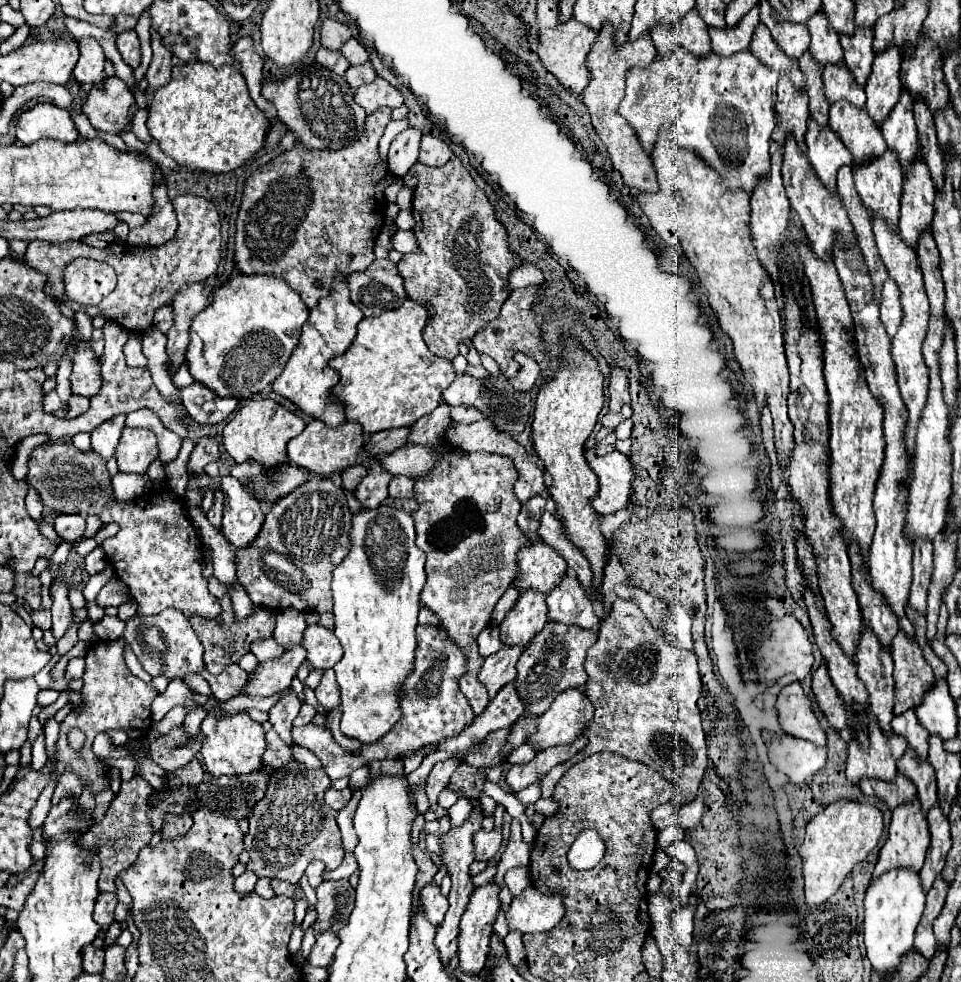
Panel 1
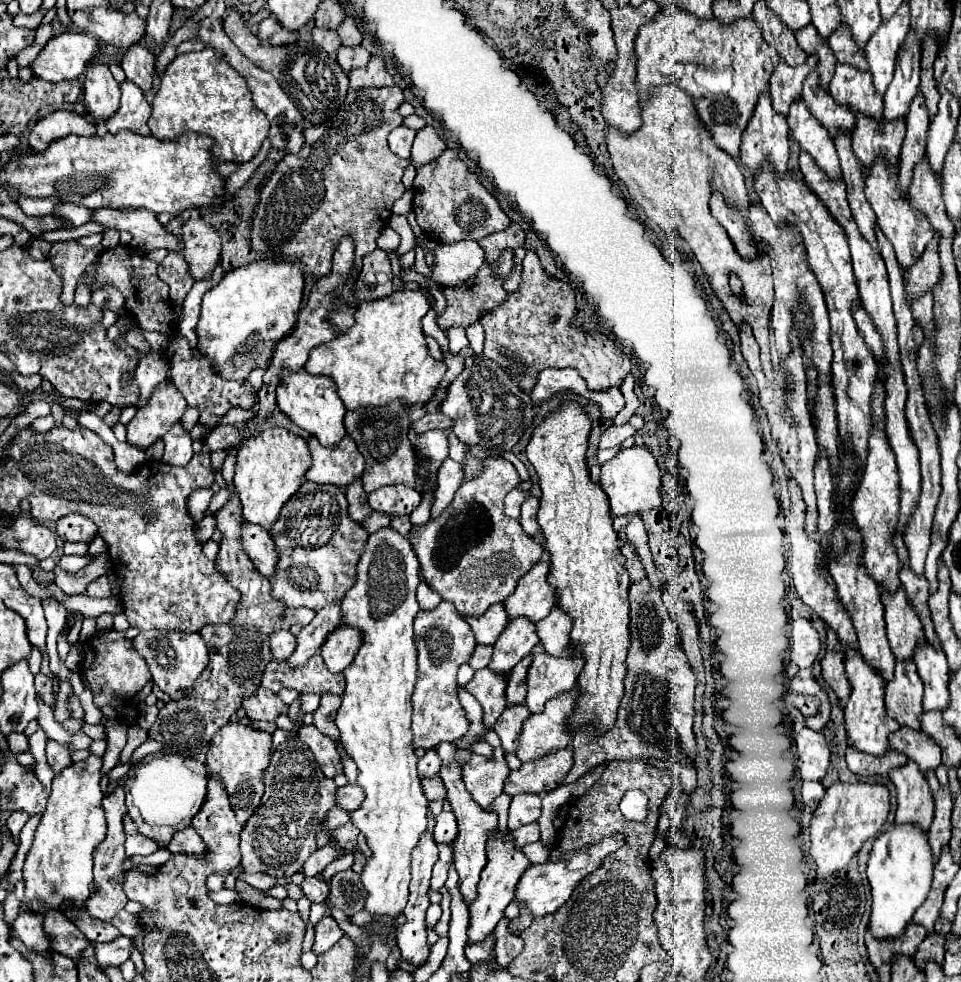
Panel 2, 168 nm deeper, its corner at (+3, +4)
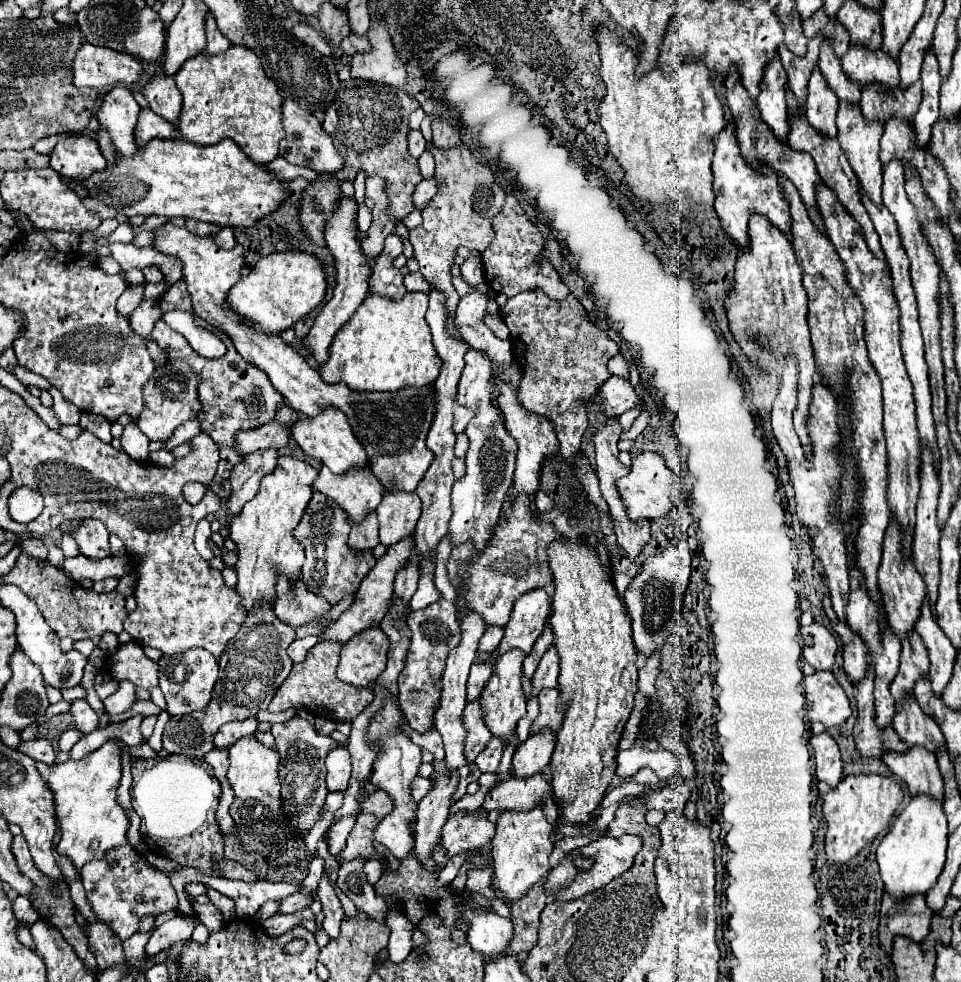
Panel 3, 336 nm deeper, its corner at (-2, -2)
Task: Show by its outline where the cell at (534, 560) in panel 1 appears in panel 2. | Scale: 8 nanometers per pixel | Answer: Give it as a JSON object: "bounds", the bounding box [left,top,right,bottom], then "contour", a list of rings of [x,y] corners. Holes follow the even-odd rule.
{"bounds":[504,561,556,623],"contour":[[[540,561],[520,579],[516,591],[504,601],[508,619],[526,617],[532,623],[538,623],[550,613],[556,605],[556,597],[554,589],[546,583],[548,569],[548,563]]]}

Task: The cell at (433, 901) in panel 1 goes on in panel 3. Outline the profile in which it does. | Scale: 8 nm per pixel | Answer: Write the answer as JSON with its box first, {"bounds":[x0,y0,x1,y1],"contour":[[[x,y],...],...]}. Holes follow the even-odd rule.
{"bounds":[443,809,495,859],"contour":[[[481,809],[467,815],[455,813],[443,827],[443,849],[447,859],[485,847],[491,841],[491,833],[495,833],[495,825],[483,817]]]}

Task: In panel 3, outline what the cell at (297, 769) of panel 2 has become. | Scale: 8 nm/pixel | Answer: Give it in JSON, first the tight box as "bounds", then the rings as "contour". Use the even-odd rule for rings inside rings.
{"bounds":[271,715,337,833],"contour":[[[297,715],[291,717],[289,721],[273,723],[271,733],[277,741],[277,753],[281,757],[279,781],[281,781],[283,813],[297,827],[297,831],[309,833],[309,829],[325,815],[325,797],[329,795],[329,789],[325,785],[323,761],[325,755],[333,747],[337,747],[337,743],[331,737],[315,733],[315,727]]]}

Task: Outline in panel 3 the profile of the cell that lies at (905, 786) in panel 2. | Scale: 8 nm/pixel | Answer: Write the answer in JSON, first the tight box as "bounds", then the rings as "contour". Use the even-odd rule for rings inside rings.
{"bounds":[883,747,943,797],"contour":[[[911,747],[907,753],[887,753],[887,757],[883,757],[883,763],[891,769],[893,775],[907,783],[911,797],[943,797],[943,779],[933,753],[927,753],[919,747]]]}

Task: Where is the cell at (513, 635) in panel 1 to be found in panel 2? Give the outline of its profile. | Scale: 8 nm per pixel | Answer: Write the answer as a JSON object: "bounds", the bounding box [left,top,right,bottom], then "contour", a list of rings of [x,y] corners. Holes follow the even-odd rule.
{"bounds":[488,619,536,675],"contour":[[[514,619],[506,625],[502,635],[494,643],[494,655],[488,669],[498,675],[510,675],[514,665],[526,655],[530,655],[536,645],[536,627],[528,619]]]}

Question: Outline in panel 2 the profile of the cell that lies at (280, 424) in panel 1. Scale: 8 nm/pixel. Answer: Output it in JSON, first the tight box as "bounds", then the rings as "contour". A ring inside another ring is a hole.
{"bounds":[234,429,310,531],"contour":[[[264,429],[238,449],[238,463],[234,475],[234,487],[244,507],[244,521],[260,525],[270,531],[272,523],[278,521],[284,503],[298,491],[302,479],[310,467],[310,451],[302,437],[292,435],[286,429]]]}

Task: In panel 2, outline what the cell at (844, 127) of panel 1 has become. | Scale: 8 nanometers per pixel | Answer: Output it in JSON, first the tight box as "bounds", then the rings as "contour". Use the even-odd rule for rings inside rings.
{"bounds":[830,63,882,119],"contour":[[[838,63],[836,65],[836,73],[830,81],[830,91],[834,95],[834,99],[838,103],[848,103],[852,107],[852,111],[860,111],[864,115],[870,115],[874,119],[882,119],[882,95],[878,95],[874,91],[874,83],[872,83],[872,75],[868,71],[860,71],[856,67],[846,67],[846,63]]]}

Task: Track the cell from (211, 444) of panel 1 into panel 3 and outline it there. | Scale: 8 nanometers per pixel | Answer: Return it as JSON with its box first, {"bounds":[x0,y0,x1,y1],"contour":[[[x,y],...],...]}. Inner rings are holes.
{"bounds":[233,425,291,455],"contour":[[[261,425],[257,429],[247,429],[247,431],[239,431],[235,435],[235,443],[233,449],[241,455],[251,453],[255,449],[267,449],[267,447],[285,447],[287,441],[291,439],[291,425],[283,427],[283,425]]]}

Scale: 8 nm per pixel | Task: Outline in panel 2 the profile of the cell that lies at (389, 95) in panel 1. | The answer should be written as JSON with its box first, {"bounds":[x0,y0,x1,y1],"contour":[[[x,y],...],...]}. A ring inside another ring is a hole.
{"bounds":[348,57,394,89],"contour":[[[370,57],[366,67],[358,67],[358,69],[350,69],[348,71],[348,79],[350,79],[350,87],[352,89],[362,89],[362,87],[386,87],[392,85],[394,79],[386,69],[386,63],[382,57]]]}

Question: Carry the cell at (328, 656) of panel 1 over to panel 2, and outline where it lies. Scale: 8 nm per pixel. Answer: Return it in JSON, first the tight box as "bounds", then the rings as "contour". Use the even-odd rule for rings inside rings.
{"bounds":[320,627,362,673],"contour":[[[340,627],[326,639],[320,649],[320,655],[324,657],[324,663],[332,673],[342,673],[354,661],[354,655],[358,653],[360,645],[362,635],[358,635],[354,627]]]}

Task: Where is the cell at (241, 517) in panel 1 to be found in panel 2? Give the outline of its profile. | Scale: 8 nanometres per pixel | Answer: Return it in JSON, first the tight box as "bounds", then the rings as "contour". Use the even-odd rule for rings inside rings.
{"bounds":[242,523,278,577],"contour":[[[242,523],[242,545],[246,555],[252,559],[256,569],[264,577],[272,577],[278,563],[278,551],[268,531],[258,525]]]}

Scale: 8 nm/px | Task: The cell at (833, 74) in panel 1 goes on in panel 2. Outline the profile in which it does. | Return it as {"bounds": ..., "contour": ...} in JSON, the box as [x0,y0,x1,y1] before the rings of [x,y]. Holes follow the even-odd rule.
{"bounds":[828,25,868,69],"contour":[[[842,25],[838,31],[834,31],[834,35],[830,35],[828,43],[830,43],[830,49],[834,51],[838,63],[848,63],[856,69],[868,69],[866,55],[864,55],[864,51],[858,51],[858,45],[850,39],[850,29],[846,25]]]}

